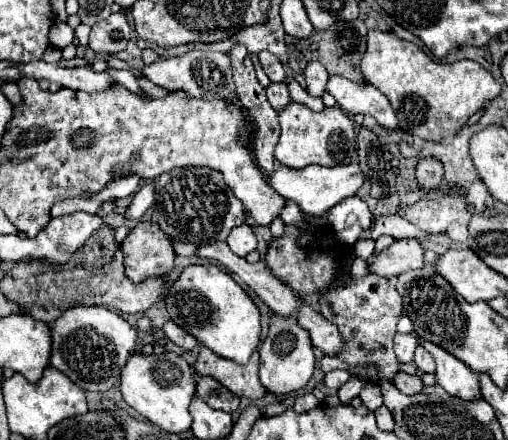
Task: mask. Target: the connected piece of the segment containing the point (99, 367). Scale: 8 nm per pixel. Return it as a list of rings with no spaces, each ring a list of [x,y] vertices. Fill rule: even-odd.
[[[75,306],[51,324],[53,354],[51,366],[61,370],[83,390],[107,392],[119,384],[121,370],[129,356],[137,352],[137,330],[117,312],[105,306]]]

